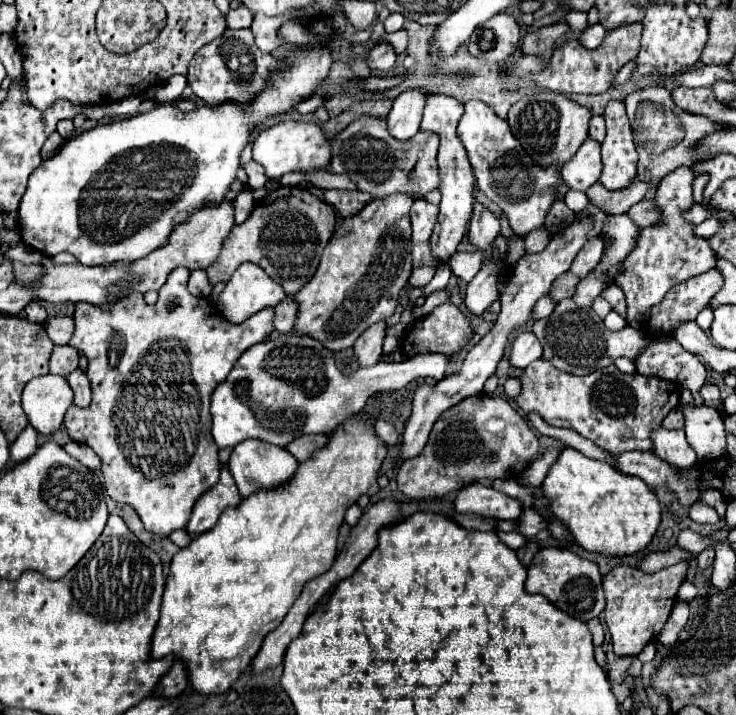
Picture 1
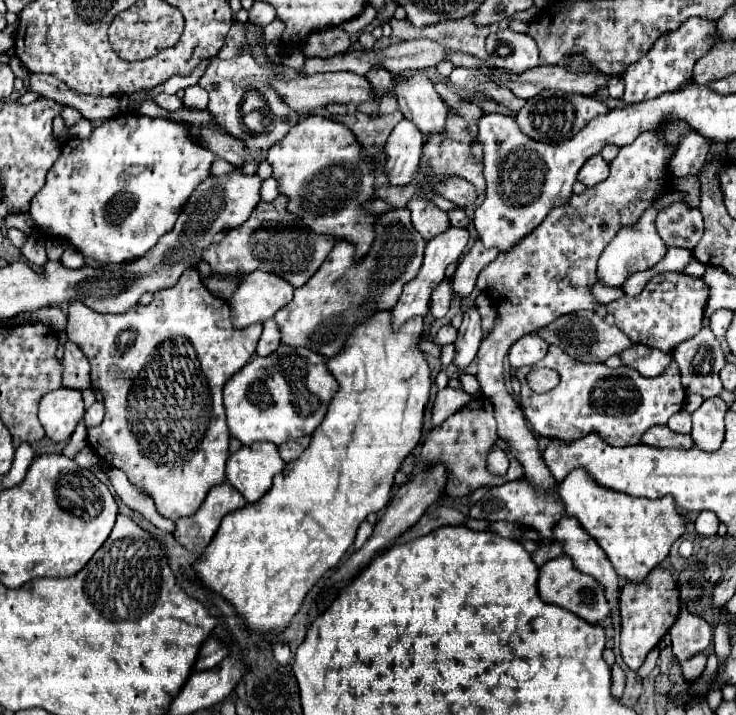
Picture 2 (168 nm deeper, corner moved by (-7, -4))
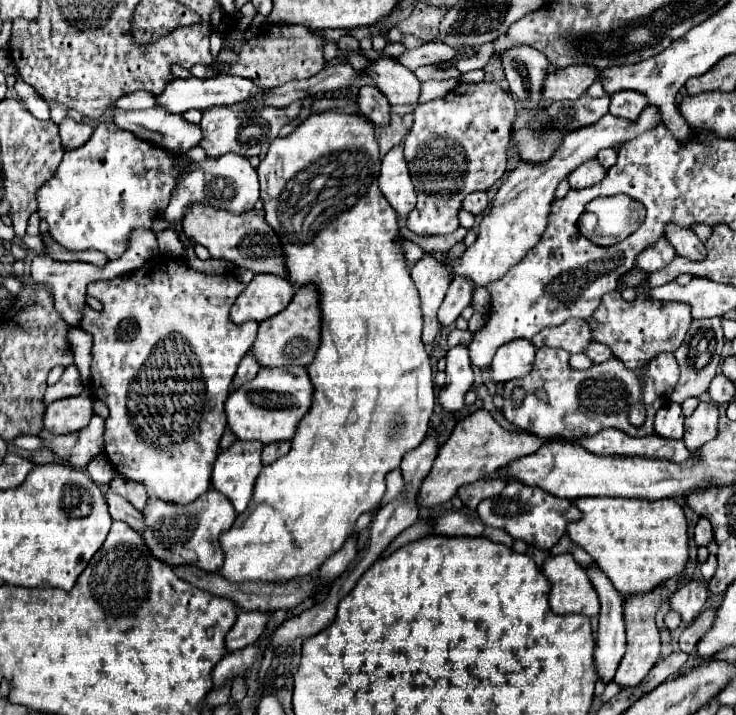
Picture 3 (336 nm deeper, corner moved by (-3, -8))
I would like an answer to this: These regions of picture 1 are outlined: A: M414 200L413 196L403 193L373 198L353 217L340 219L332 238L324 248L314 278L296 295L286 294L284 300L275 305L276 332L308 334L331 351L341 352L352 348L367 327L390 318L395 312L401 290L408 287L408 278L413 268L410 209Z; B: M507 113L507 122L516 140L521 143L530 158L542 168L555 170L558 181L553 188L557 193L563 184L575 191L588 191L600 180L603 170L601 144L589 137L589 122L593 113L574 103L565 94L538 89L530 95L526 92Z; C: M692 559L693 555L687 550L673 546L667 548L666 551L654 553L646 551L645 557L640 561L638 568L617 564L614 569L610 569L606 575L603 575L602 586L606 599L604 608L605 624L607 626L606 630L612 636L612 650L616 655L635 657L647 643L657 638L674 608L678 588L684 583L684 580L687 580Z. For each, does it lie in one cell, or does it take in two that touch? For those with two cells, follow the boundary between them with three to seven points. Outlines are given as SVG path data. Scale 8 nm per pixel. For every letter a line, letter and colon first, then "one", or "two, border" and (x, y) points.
A: two, border (293, 296), (298, 306), (294, 324), (296, 332)
B: two, border (588, 135), (573, 156), (562, 166), (560, 177), (564, 183)
C: two, border (689, 562), (682, 559), (652, 573), (646, 573), (637, 568)

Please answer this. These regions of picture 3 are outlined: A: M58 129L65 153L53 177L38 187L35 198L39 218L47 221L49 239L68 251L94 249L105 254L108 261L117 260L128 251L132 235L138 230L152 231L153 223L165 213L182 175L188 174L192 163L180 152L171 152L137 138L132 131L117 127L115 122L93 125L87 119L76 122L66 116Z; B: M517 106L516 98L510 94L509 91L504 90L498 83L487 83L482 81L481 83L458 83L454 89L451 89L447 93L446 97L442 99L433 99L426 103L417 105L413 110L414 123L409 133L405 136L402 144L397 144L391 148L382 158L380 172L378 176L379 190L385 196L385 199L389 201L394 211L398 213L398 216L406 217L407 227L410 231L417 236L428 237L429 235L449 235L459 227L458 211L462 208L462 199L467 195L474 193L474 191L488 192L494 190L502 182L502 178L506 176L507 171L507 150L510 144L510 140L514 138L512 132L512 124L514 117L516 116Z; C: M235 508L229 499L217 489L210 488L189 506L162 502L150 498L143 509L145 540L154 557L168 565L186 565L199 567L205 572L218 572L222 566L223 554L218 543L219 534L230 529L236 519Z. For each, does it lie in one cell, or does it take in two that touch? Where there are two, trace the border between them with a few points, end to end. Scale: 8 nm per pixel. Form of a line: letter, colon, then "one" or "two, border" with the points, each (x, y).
A: two, border (94, 125), (88, 139), (76, 147), (65, 150)
B: two, border (403, 143), (404, 158), (416, 194), (414, 206), (406, 215), (406, 218)
C: one

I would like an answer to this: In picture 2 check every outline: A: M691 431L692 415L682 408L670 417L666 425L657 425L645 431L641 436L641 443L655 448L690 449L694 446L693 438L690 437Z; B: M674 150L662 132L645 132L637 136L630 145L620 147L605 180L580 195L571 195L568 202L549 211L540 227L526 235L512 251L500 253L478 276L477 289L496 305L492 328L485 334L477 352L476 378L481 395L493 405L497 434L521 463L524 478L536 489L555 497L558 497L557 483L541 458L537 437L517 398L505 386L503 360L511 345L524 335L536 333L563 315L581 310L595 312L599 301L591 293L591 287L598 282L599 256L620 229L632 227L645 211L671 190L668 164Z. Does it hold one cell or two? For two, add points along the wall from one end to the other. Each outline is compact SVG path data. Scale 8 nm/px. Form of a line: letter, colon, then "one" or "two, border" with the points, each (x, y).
A: two, border (667, 424), (670, 430), (689, 434)
B: one

